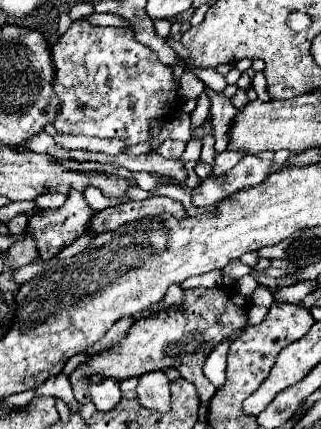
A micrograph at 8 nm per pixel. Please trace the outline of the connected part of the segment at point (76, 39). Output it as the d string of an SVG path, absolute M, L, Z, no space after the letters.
M76 20L60 36L56 44L52 44L52 60L54 60L54 92L62 98L58 120L54 122L58 132L64 134L84 134L96 138L117 138L124 140L128 146L150 140L150 120L172 110L170 100L178 98L174 88L176 82L172 78L172 68L164 66L158 56L136 42L134 32L128 28L98 28L88 22Z

